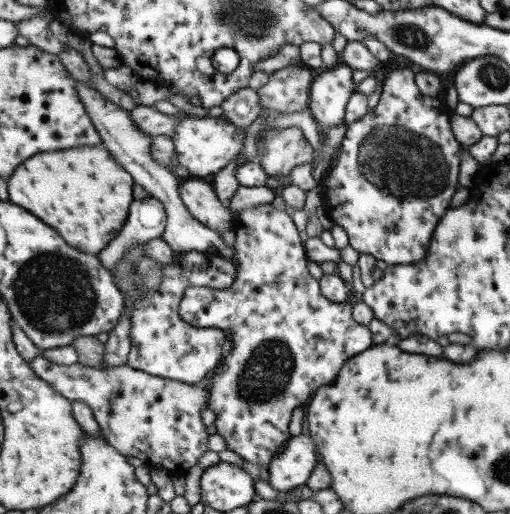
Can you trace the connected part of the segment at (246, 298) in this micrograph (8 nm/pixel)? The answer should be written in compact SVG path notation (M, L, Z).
M272 203L253 206L241 212L240 217L237 217L235 231L237 233L234 249L239 257L239 271L236 275L236 283L222 290L203 287L189 288L186 291L183 301L181 301L180 315L194 326L225 330L226 333L228 331L228 335L232 337L233 345L231 353L229 355L225 354L223 357L223 367L213 372L215 373L215 379L213 379L213 384L210 385L210 393L212 394L209 398L208 409L216 414L216 419L213 423L216 426L216 433L224 438L226 449L234 451L240 455L244 461L249 461L249 463L257 466L267 465L269 467L276 455L280 453L280 450L284 447L285 442L292 437L291 431L289 431L289 425L291 425L293 409L297 409L297 407L302 407L303 409L308 403L307 401L312 399L312 393L315 394L316 391L324 385L333 384L333 382L337 380L337 376L340 375L341 369L345 366L345 362L367 351L374 345L374 333L369 326L361 325L361 323L355 321L353 317L353 303L346 301L341 304L335 304L324 295L320 286L320 279L315 279L315 277L309 273L309 269L307 269L307 265L309 265L310 261L308 251L305 248L304 242L301 240L300 230L290 212L280 210Z

